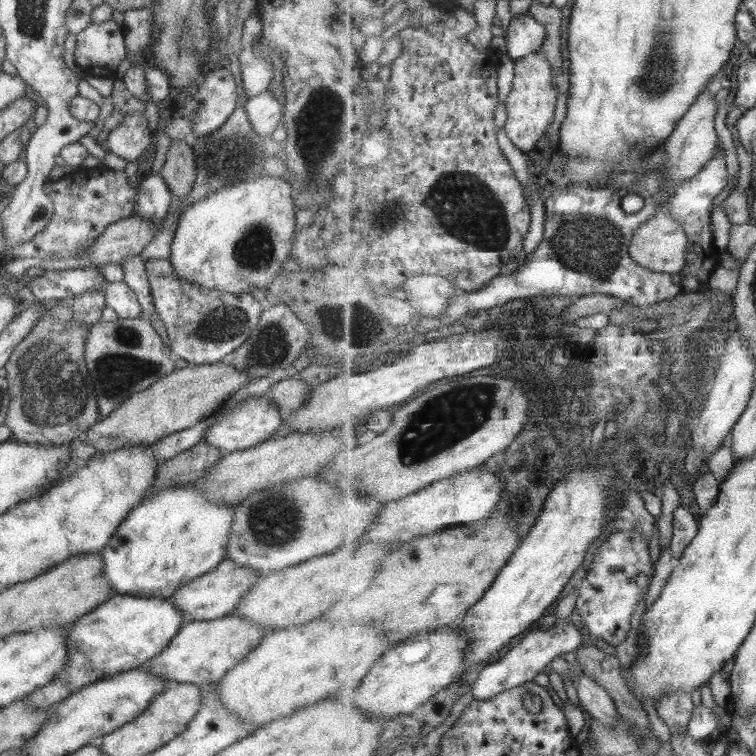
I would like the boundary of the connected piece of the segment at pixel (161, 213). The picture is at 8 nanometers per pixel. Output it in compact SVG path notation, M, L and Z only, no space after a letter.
M151 172L146 177L139 177L135 213L154 223L161 223L170 208L173 198L165 181L159 173Z

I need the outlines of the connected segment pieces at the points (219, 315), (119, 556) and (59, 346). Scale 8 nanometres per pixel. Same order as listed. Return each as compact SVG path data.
M168 259L146 260L144 269L155 313L163 322L169 339L169 350L188 364L211 364L226 359L247 340L254 326L259 323L265 305L256 302L249 293L233 295L189 285L175 277Z
M194 485L172 486L141 500L117 525L101 554L102 573L110 590L131 596L169 598L170 594L190 580L209 572L227 558L226 544L234 511L226 504L211 502L194 489Z
M50 300L47 304L43 303L43 312L41 312L41 318L31 325L30 331L27 336L15 346L15 350L11 352L5 363L6 375L4 376L9 383L8 393L10 394L10 401L8 404L8 410L5 416L4 425L10 428L11 439L21 443L33 443L35 445L47 446L48 444L59 445L64 442L70 442L74 438L79 438L82 434L95 422L99 421L99 413L97 413L97 403L95 395L93 394L93 386L88 377L88 370L84 361L84 347L85 339L87 339L87 333L90 326L87 324L75 324L71 320L73 312L70 308L65 308L58 303L59 300Z

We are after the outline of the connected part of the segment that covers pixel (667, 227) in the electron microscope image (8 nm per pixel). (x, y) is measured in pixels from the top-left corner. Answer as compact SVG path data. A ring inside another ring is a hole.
M661 205L647 222L644 222L633 235L630 244L631 258L643 268L653 272L683 272L687 264L688 236L682 222L677 220L667 205Z

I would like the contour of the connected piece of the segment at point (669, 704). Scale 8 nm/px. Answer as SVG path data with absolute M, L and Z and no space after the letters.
M679 691L667 693L655 702L659 717L669 726L671 733L687 733L688 726L694 715L695 704L691 693Z

